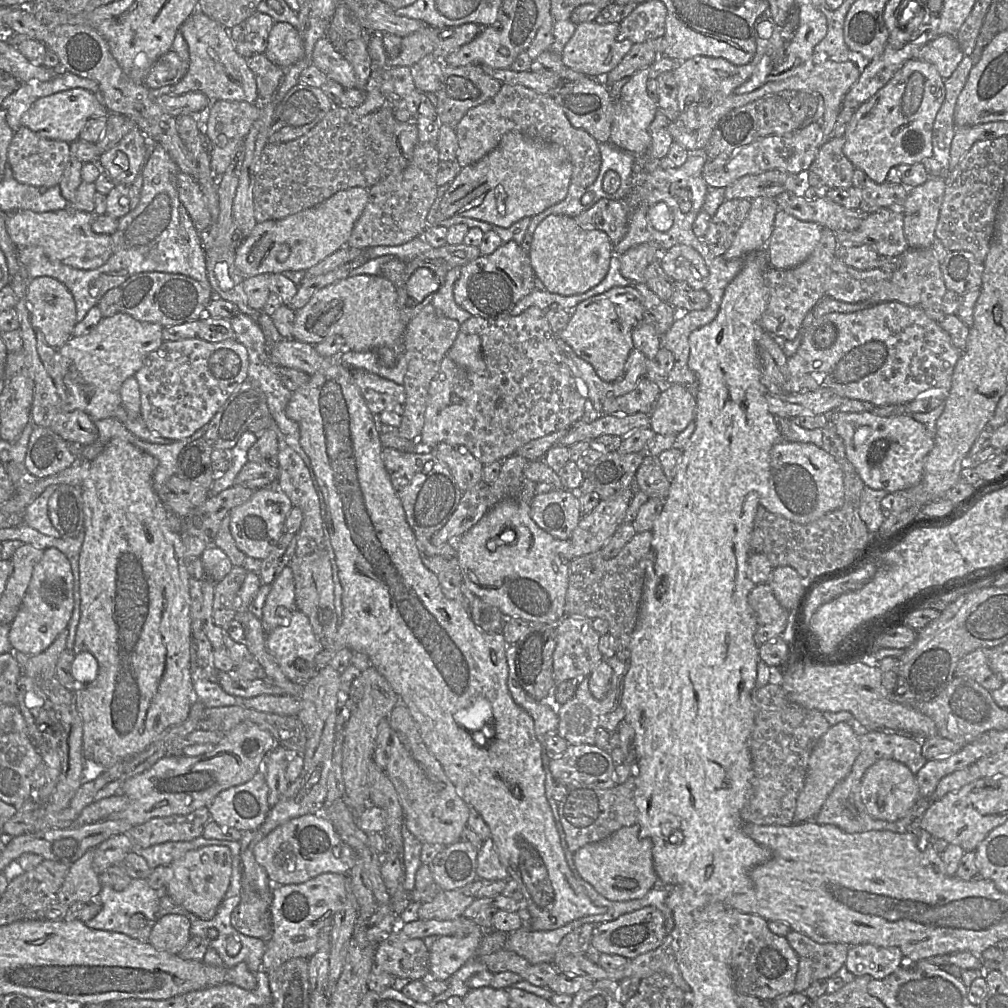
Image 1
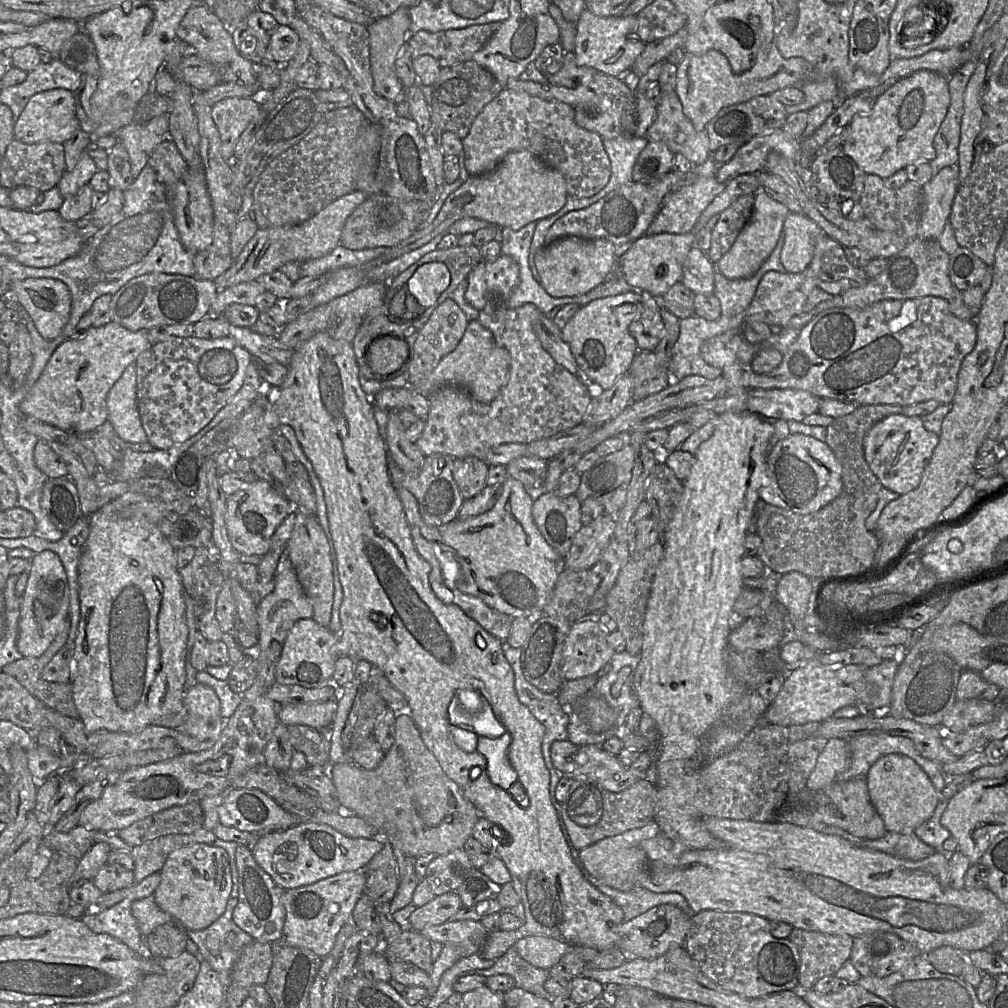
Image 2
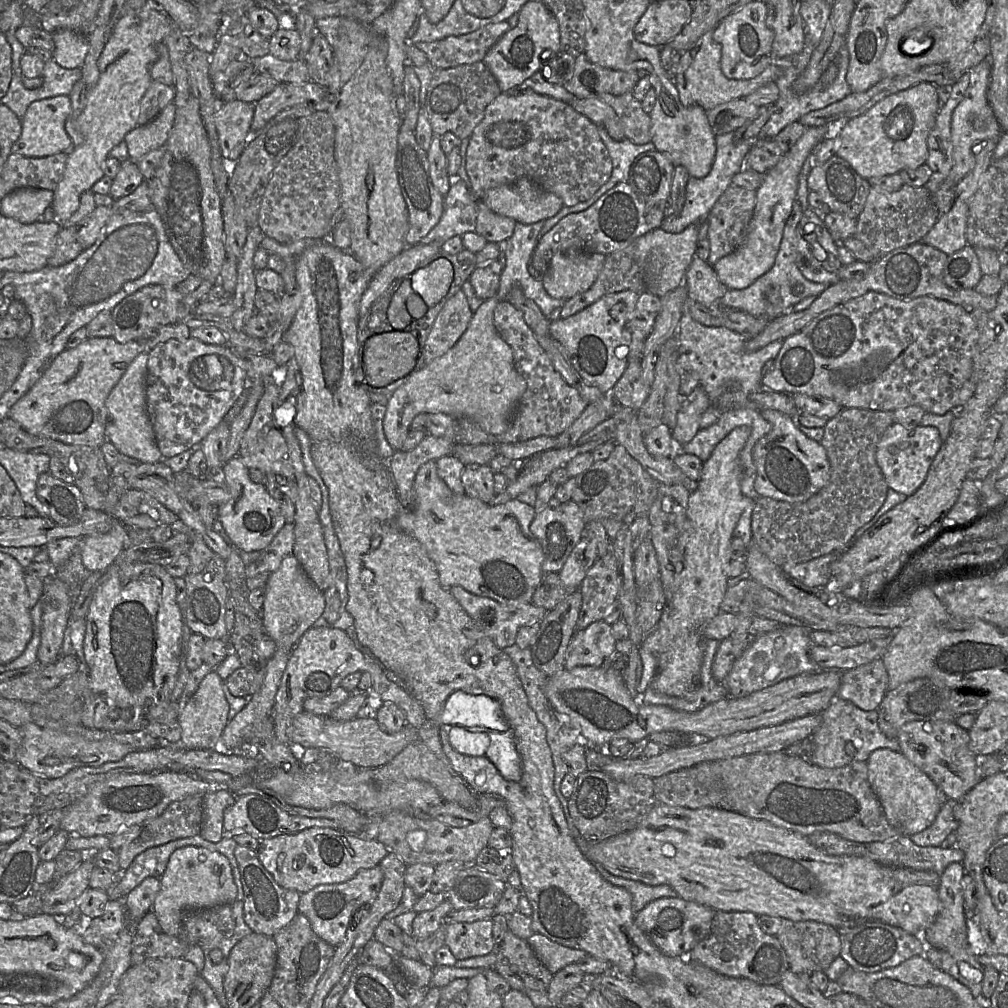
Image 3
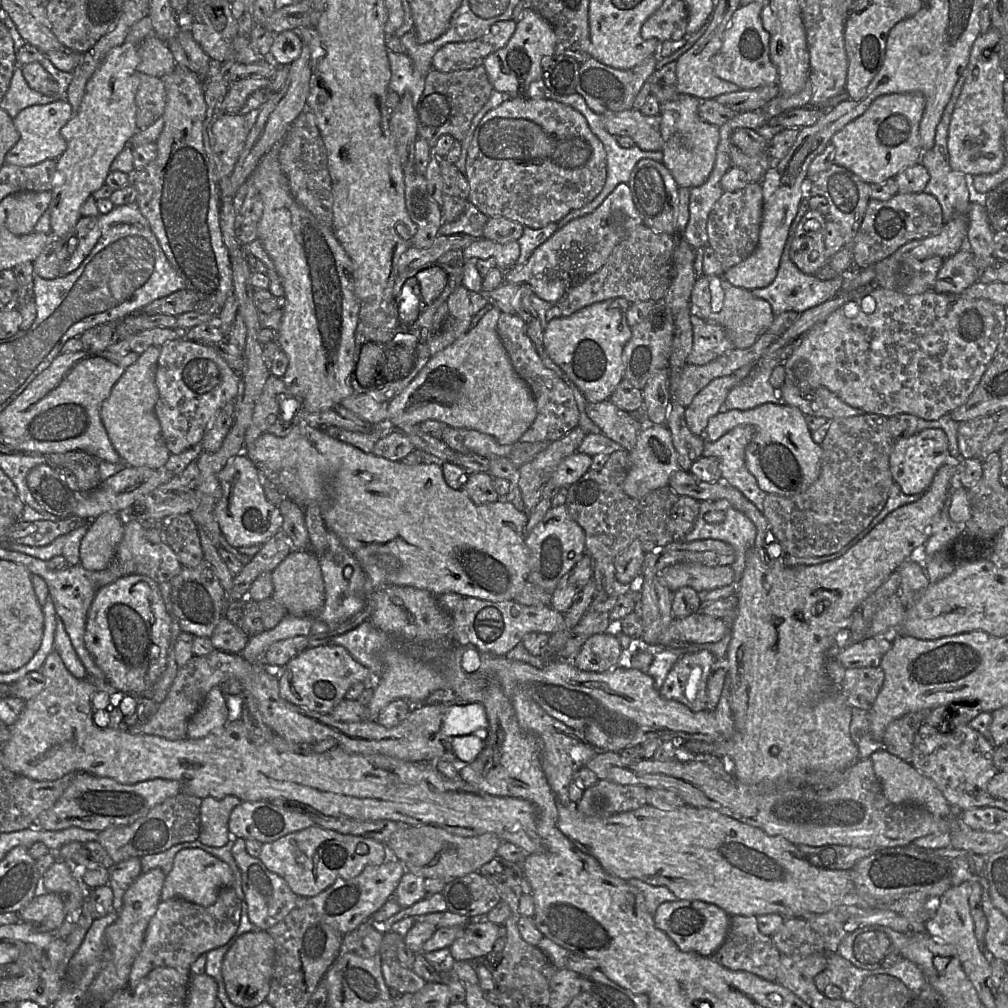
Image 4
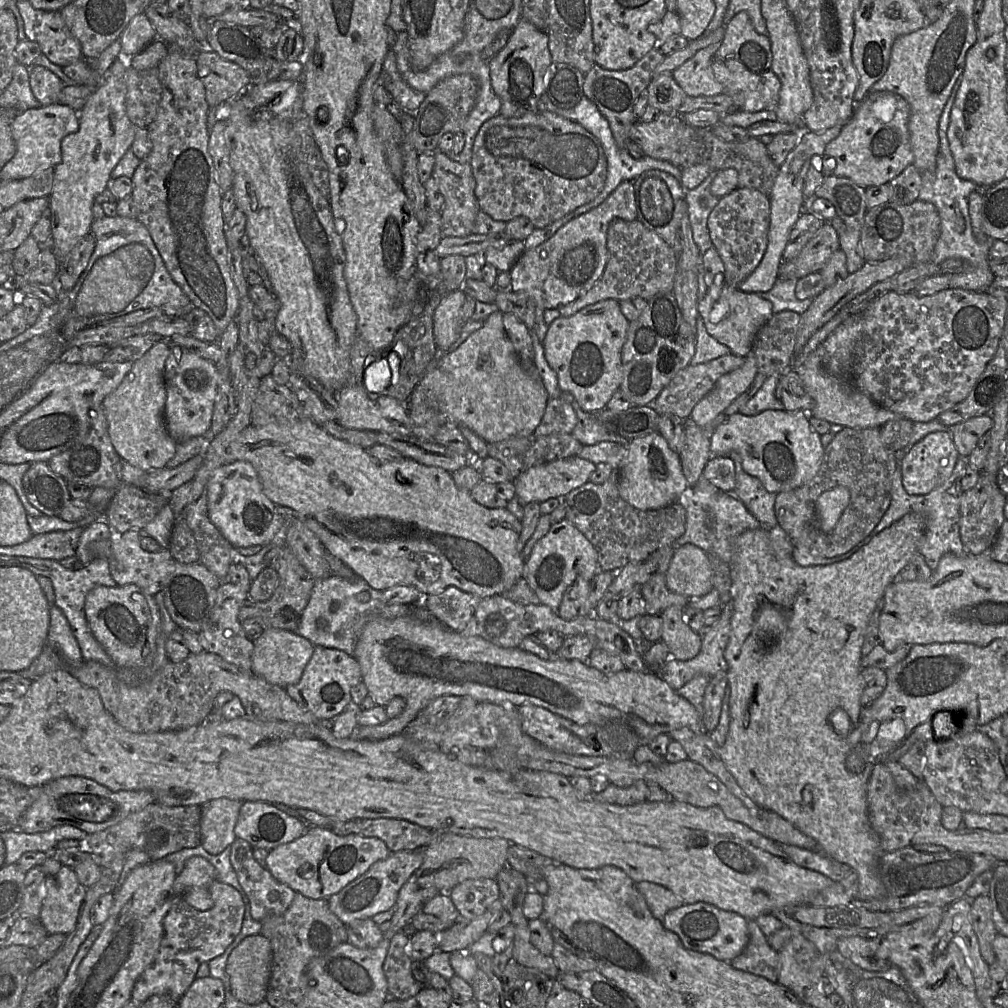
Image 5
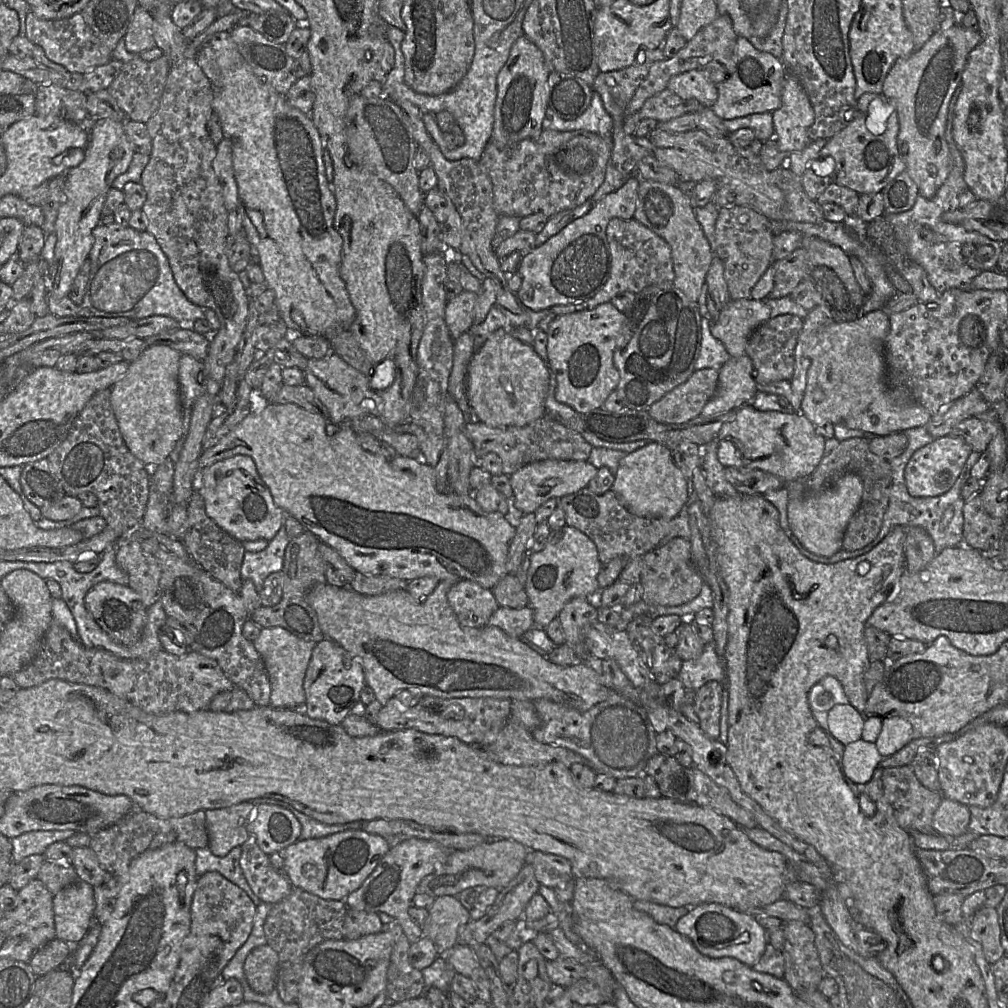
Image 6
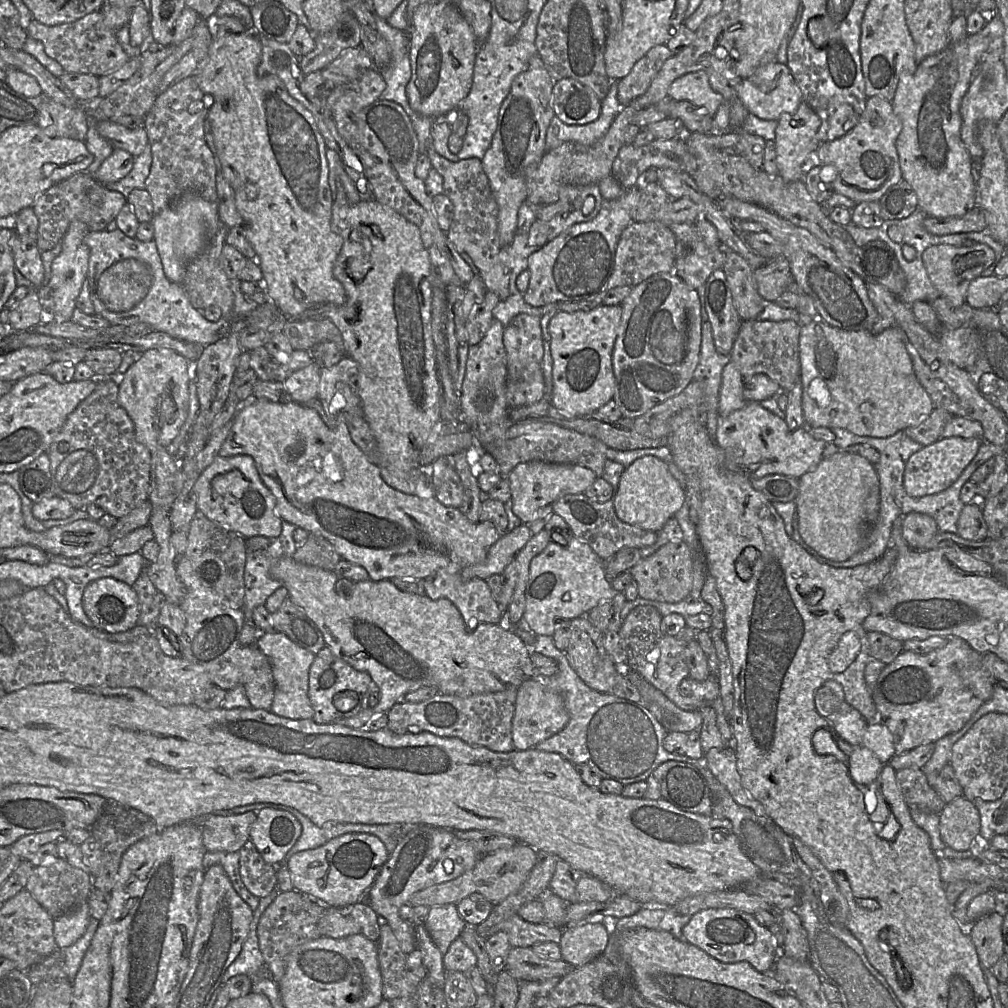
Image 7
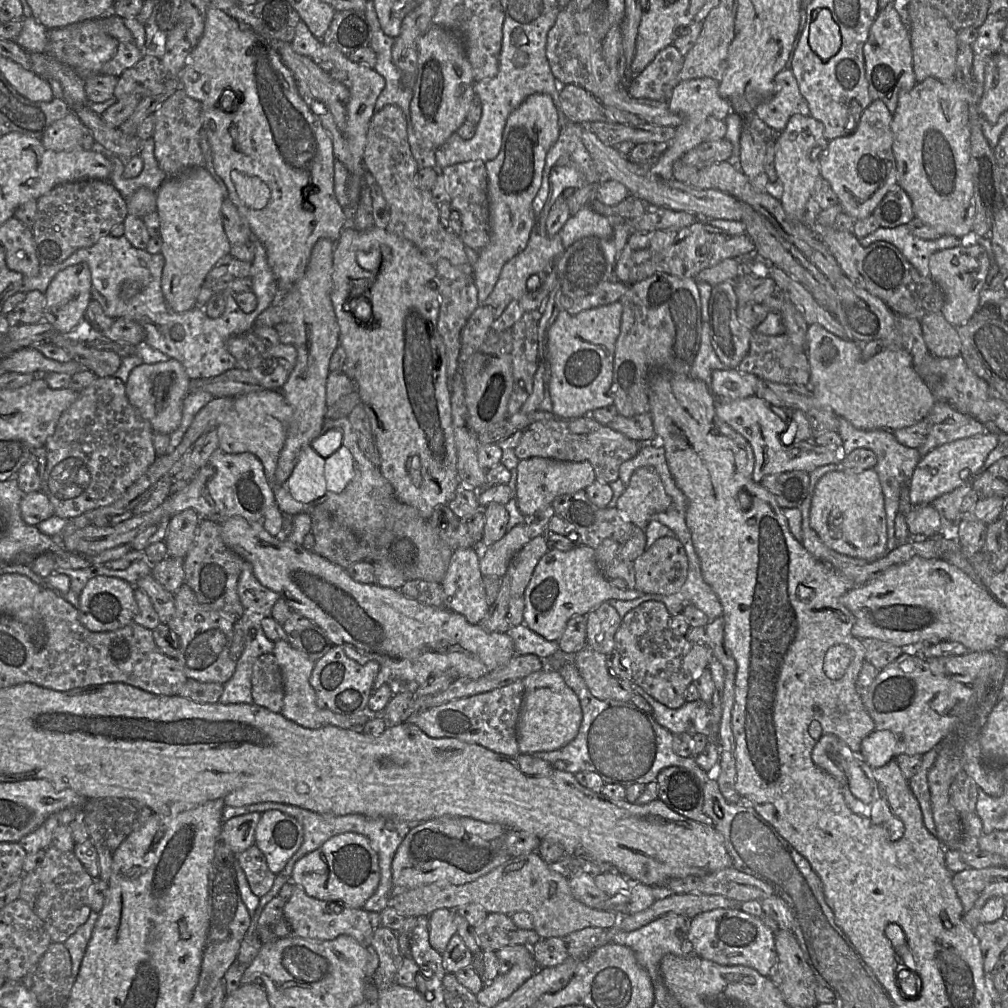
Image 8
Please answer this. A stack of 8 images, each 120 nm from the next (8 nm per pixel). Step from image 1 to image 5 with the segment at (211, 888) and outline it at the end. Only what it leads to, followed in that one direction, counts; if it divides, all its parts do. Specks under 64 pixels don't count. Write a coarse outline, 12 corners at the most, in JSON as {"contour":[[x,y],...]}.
{"contour":[[190,857],[175,878],[172,896],[181,894],[199,911],[214,901],[208,890],[215,867]]}

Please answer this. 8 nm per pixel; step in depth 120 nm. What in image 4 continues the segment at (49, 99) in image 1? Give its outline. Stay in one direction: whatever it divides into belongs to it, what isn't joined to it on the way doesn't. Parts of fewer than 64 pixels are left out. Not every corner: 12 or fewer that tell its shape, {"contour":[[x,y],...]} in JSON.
{"contour":[[66,98],[31,105],[13,120],[19,140],[5,163],[59,158],[60,130],[73,114]]}

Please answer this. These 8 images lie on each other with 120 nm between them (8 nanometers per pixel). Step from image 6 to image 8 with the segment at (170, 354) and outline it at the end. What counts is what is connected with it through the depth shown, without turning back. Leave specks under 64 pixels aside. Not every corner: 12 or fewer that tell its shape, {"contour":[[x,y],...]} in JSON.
{"contour":[[172,358],[132,369],[130,404],[154,433],[179,426],[190,378]]}

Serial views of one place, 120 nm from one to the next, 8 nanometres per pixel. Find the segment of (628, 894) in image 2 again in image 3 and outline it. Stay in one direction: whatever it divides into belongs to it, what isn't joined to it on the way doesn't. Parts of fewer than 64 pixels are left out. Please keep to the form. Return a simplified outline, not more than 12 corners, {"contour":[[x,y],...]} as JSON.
{"contour":[[594,864],[609,883],[632,895],[632,911],[640,912],[663,897],[680,898],[669,885],[650,886],[609,873]]}

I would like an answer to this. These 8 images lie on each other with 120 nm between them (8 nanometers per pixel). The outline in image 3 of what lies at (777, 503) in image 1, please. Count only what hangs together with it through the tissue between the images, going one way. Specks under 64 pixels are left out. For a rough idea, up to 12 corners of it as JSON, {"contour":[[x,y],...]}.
{"contour":[[759,412],[755,491],[788,503],[829,482],[826,449],[796,417]]}

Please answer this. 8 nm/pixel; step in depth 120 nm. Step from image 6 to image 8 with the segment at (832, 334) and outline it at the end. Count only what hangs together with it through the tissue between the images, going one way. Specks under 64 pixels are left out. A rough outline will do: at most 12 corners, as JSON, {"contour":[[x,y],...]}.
{"contour":[[808,326],[807,384],[861,430],[912,426],[935,397],[904,348]]}

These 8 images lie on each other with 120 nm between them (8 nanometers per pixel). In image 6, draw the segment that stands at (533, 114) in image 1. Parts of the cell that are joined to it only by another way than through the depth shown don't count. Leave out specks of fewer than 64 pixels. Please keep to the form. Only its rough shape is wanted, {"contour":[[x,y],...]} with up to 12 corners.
{"contour":[[543,129],[478,162],[499,216],[593,197],[613,143]]}

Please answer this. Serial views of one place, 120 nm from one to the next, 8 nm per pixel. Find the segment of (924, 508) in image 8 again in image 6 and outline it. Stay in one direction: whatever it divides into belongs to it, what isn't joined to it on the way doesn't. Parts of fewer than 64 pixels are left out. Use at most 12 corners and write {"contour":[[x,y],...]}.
{"contour":[[907,527],[905,570],[916,573],[935,557],[930,535]]}

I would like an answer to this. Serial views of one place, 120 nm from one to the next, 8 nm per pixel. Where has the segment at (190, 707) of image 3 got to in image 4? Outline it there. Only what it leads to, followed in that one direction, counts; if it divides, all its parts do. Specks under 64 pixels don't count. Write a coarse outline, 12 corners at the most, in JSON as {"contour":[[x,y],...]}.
{"contour":[[219,686],[206,695],[186,737],[204,738],[227,723]]}

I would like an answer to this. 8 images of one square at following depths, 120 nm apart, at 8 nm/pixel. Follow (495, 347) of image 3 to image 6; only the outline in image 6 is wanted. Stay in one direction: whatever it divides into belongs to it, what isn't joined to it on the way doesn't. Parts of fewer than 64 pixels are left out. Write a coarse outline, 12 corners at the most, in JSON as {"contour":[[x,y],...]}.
{"contour":[[500,328],[472,355],[477,421],[546,416],[549,366]]}

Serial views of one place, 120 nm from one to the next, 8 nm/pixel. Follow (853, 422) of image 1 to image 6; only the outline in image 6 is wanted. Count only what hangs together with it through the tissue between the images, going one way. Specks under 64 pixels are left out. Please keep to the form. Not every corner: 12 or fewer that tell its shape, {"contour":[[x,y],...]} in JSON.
{"contour":[[947,435],[916,450],[905,468],[913,497],[949,491],[972,452]]}

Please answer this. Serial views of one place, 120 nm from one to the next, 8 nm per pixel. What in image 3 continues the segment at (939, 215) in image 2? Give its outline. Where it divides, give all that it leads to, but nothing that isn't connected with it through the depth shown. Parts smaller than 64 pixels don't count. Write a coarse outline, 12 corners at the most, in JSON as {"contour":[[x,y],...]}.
{"contour":[[990,57],[968,72],[952,116],[953,166],[932,194],[940,216],[1003,133],[987,98]]}

